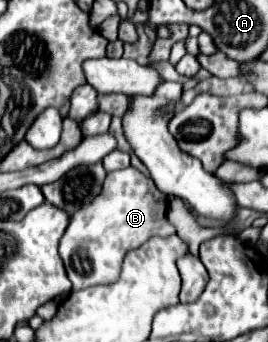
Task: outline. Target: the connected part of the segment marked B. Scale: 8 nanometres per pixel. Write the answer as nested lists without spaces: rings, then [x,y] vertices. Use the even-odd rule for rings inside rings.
[[[134,167],[112,171],[106,175],[100,195],[80,207],[72,217],[66,233],[60,239],[58,253],[64,261],[72,289],[112,283],[120,275],[122,259],[128,251],[140,247],[150,237],[168,237],[174,227],[166,219],[168,197],[158,191],[154,181]]]

